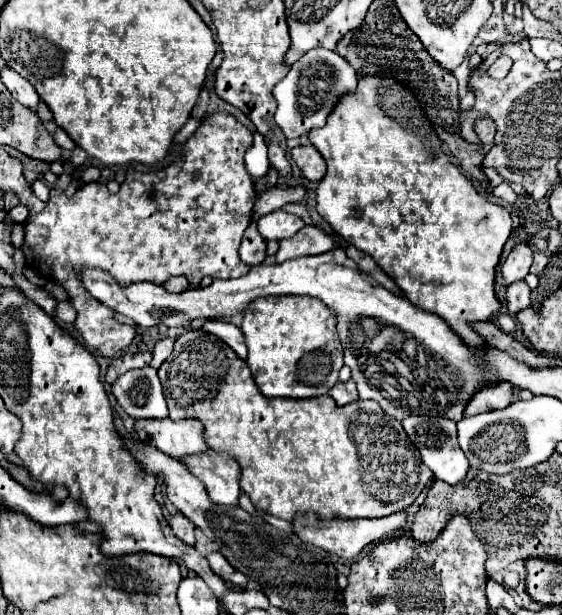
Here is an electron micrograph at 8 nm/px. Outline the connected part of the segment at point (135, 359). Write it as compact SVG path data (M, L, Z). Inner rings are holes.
M125 353L121 357L115 357L111 361L111 365L107 367L107 373L105 373L105 381L111 385L119 375L131 371L131 369L139 369L139 367L147 367L151 363L151 353Z

